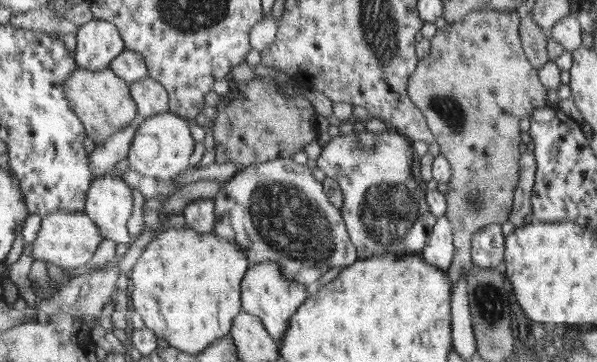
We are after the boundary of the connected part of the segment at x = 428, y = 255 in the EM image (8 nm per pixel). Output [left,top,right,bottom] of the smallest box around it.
[423,216,455,273]

